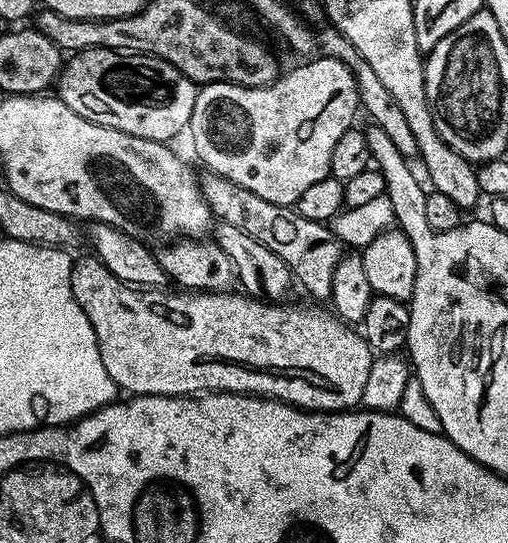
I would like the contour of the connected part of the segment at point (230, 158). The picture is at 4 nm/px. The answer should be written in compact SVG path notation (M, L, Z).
M324 55L309 58L307 61L300 61L297 67L292 67L283 72L280 78L275 79L270 85L265 87L243 87L242 85L230 85L229 83L206 83L197 90L196 100L194 101L194 113L188 122L187 134L192 135L192 147L196 150L196 155L205 164L207 170L214 171L216 174L226 177L230 181L234 181L234 185L238 185L242 189L250 189L250 193L258 193L258 197L270 201L274 205L282 205L283 207L292 207L298 201L298 197L302 197L302 193L306 193L306 189L310 189L310 185L316 184L318 181L329 178L330 175L330 153L334 153L334 145L338 145L338 141L342 138L342 133L349 131L357 122L356 111L361 110L360 94L358 93L358 85L354 73L345 63L338 61L334 57Z

